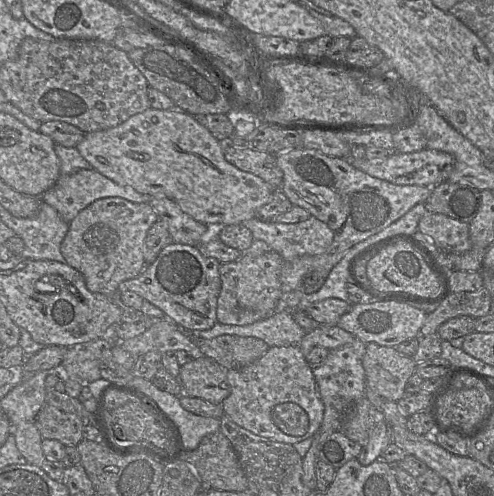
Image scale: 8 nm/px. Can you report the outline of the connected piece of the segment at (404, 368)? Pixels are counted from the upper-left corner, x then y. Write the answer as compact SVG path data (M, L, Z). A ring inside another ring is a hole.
M374 342L366 344L362 365L366 385L381 398L398 402L405 394L406 383L416 371L412 357L400 354L395 348Z

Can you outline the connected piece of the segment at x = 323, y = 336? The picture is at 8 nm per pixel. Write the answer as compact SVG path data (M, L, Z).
M318 325L315 329L306 332L299 343L300 349L307 359L307 355L315 346L333 350L352 343L355 336L336 326Z

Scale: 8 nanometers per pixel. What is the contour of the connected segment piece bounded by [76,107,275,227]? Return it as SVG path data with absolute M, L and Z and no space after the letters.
M176 107L174 109L168 110L148 108L141 113L132 115L127 120L115 127L85 133L83 140L76 146L76 149L82 155L82 157L90 163L94 170L111 179L115 183L121 186L130 186L137 192L144 195L164 196L168 199L171 199L179 205L183 212L191 216L193 219L211 227L223 227L231 224L240 224L245 220L256 217L258 209L268 202L269 197L275 190L260 177L240 170L229 163L225 159L221 142L217 140L207 128L198 123L193 115L177 109Z

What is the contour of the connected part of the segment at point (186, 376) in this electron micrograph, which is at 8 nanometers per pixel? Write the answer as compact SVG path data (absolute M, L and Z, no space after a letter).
M198 356L180 367L184 395L200 398L213 404L222 402L231 394L227 370L206 356Z

